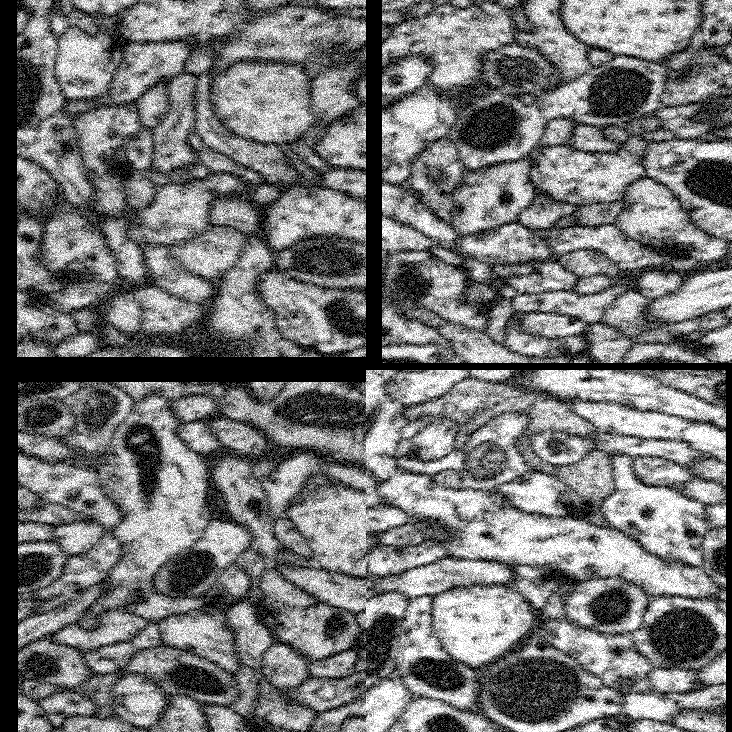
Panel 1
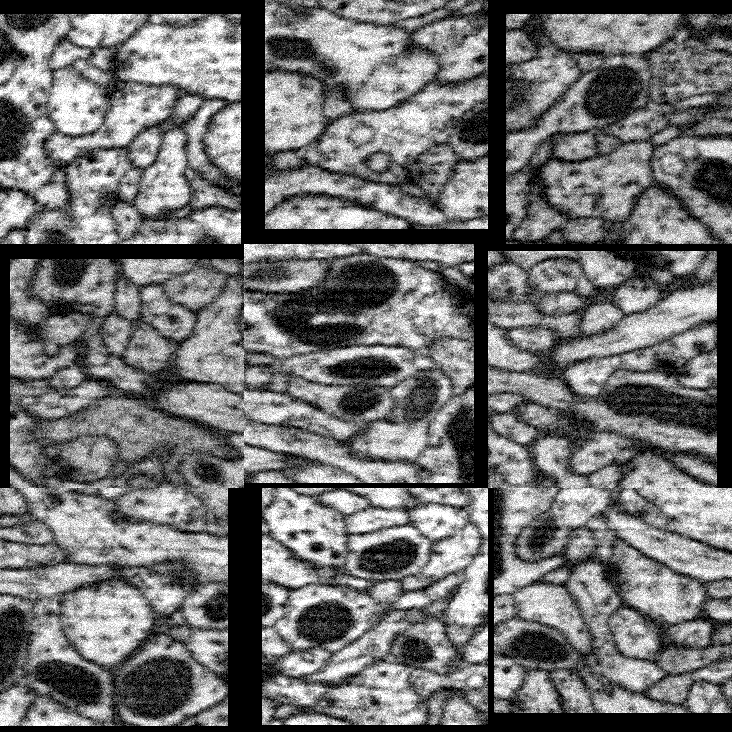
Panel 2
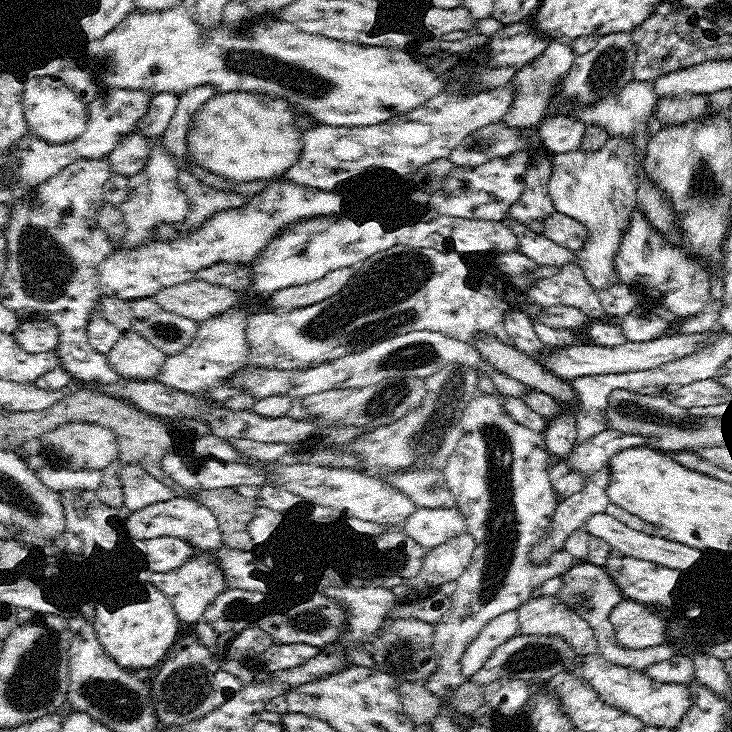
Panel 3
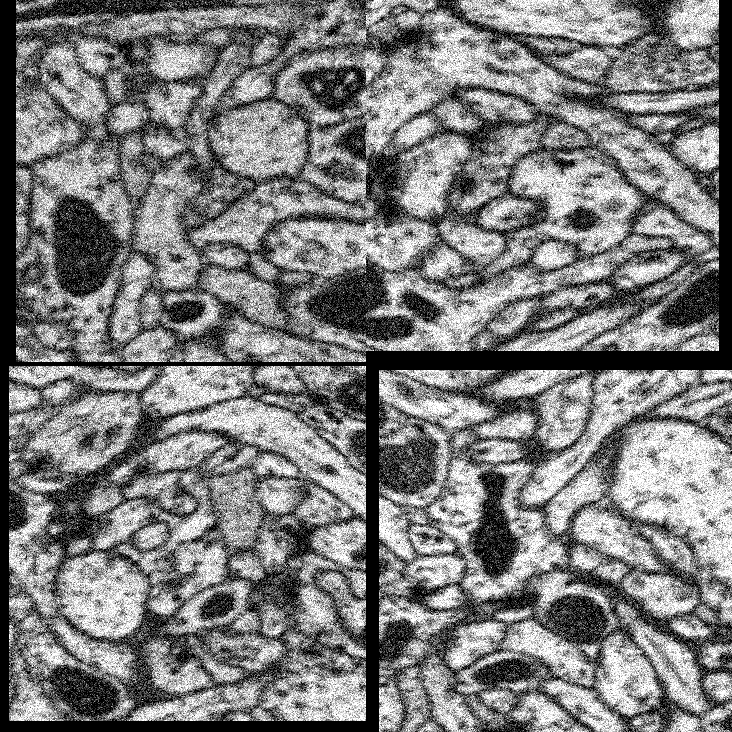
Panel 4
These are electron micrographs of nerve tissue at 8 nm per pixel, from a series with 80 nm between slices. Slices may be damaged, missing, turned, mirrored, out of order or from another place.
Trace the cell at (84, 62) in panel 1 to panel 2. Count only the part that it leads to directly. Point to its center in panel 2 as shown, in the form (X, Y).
(78, 108)

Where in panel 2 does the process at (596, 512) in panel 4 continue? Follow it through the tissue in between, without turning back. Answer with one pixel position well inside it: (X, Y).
(694, 558)

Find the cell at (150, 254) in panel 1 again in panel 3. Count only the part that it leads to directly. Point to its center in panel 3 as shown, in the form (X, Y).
(170, 333)

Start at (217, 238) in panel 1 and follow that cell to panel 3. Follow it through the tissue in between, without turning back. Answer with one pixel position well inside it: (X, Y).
(196, 300)

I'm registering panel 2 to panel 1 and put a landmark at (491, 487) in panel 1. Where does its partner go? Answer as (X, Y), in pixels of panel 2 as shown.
(123, 491)

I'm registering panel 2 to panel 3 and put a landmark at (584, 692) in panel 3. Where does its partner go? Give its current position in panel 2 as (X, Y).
(574, 696)

